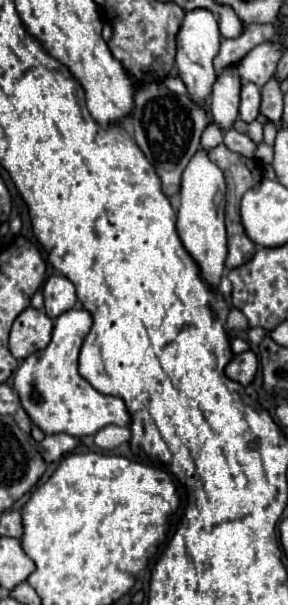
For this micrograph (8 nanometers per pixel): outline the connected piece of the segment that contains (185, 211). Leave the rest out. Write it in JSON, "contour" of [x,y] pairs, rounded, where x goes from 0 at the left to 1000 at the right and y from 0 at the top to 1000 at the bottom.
{"contour":[[[691,246],[649,279],[635,283],[628,302],[628,342],[615,355],[615,385],[656,415],[656,421],[691,435],[705,461],[753,474],[774,455],[774,435],[788,425],[788,385],[781,385],[781,293],[774,283],[726,266],[719,253]]]}

